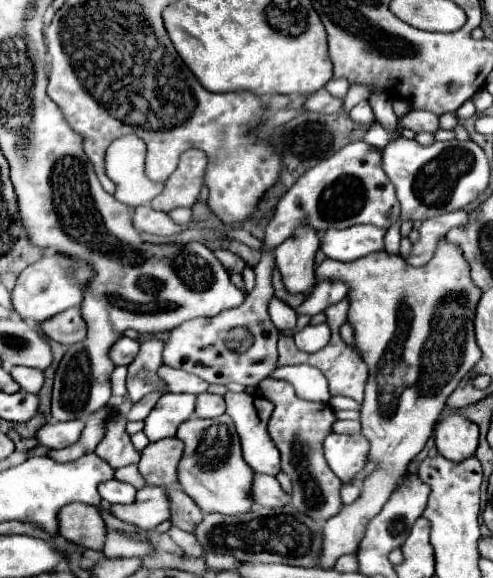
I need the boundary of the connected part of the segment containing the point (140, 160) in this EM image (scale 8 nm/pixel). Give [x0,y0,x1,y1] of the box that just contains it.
[106,134,164,206]

